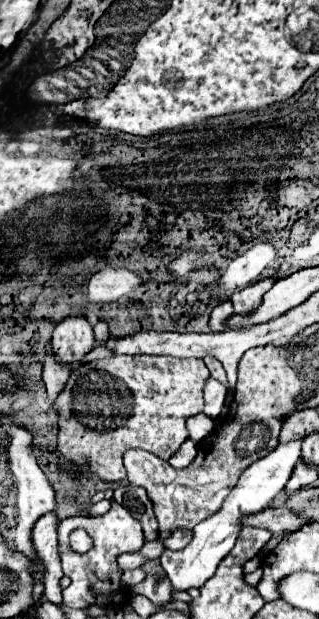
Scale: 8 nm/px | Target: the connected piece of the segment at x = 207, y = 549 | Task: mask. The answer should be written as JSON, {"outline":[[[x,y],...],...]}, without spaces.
{"outline":[[[303,438],[291,440],[291,442],[279,442],[267,456],[259,458],[255,464],[251,464],[241,474],[237,486],[231,490],[231,494],[223,502],[221,510],[195,526],[193,540],[187,548],[183,548],[181,552],[175,552],[175,550],[163,552],[161,564],[163,564],[167,576],[173,584],[173,590],[199,588],[199,586],[203,586],[203,582],[207,578],[211,578],[215,574],[215,568],[219,566],[219,562],[235,546],[235,540],[241,532],[241,516],[263,510],[265,506],[271,504],[275,494],[279,494],[285,488],[287,480],[291,478],[291,472],[293,472],[295,464],[301,456],[301,444],[303,444]]]}

